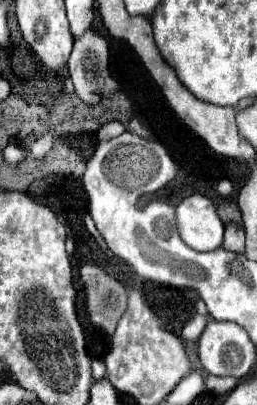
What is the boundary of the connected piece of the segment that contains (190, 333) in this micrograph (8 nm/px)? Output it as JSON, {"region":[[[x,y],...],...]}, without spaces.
{"region":[[[193,314],[189,320],[187,320],[187,324],[183,326],[183,330],[181,330],[181,336],[185,338],[185,340],[197,340],[199,336],[201,336],[201,332],[205,330],[205,326],[207,326],[207,320],[209,316],[203,316],[203,314]]]}

